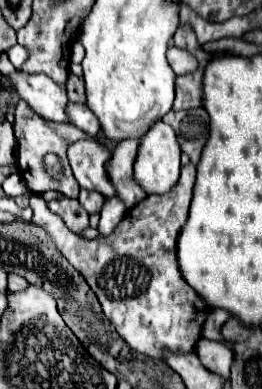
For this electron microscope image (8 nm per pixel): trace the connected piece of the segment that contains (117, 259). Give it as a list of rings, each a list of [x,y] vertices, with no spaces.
[[[186,164],[182,166],[182,174],[178,184],[174,186],[172,192],[164,196],[146,196],[142,202],[132,206],[122,222],[116,226],[116,230],[108,236],[98,236],[94,240],[86,240],[72,230],[66,228],[60,216],[52,214],[46,206],[46,202],[38,196],[32,194],[30,198],[30,208],[34,210],[32,220],[40,226],[46,228],[46,232],[52,236],[56,242],[58,250],[64,254],[64,258],[86,278],[88,286],[94,290],[102,304],[102,312],[106,318],[112,322],[116,332],[126,340],[126,344],[148,356],[148,358],[164,358],[164,350],[172,354],[188,354],[194,350],[196,342],[200,340],[202,324],[210,314],[210,308],[198,294],[186,284],[186,280],[180,274],[178,268],[178,258],[176,258],[176,240],[180,234],[180,228],[184,226],[188,218],[188,208],[192,200],[192,188],[194,188],[194,178],[196,178],[196,164]]]

